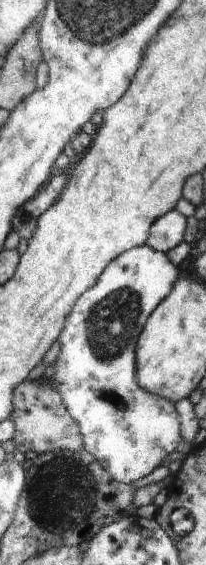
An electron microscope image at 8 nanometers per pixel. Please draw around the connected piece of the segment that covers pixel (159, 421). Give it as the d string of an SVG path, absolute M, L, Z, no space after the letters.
M148 245L138 246L136 248L127 250L122 253L121 257L118 257L105 273L101 276L101 280L97 282L88 292L85 292L78 300L76 308L74 308L73 313L69 316L69 321L66 322L66 328L60 337L59 342L61 343L61 353L58 356L55 367L55 374L51 381L60 390L68 406L68 410L73 414L76 422L80 424L81 432L85 438L85 449L94 454L98 458L98 462L114 476L114 478L122 482L134 482L148 476L153 470L161 468L161 463L164 460L168 460L168 456L176 450L178 444L182 439L181 435L181 419L180 415L177 413L177 405L166 398L160 398L160 396L154 396L150 394L148 390L142 390L141 386L138 386L138 380L136 380L136 355L135 348L136 342L148 317L154 312L154 308L160 305L166 297L169 296L170 292L174 288L174 282L177 281L178 270L172 262L170 262L168 256L164 252L157 250L152 250Z

